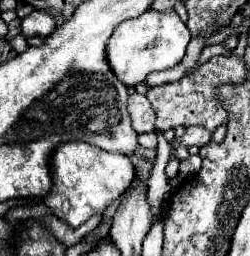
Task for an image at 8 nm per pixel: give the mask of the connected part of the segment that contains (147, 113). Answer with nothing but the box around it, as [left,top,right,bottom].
[127,93,155,133]

